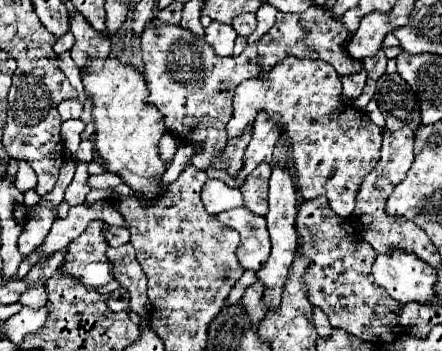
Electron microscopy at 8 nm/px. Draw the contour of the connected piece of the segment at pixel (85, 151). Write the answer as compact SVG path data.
M81 140L81 146L79 146L75 158L81 160L81 162L91 162L93 160L93 142L91 140Z

